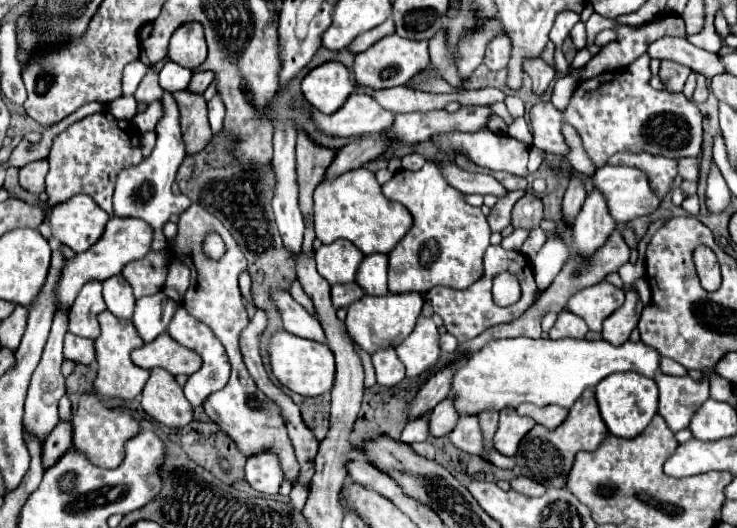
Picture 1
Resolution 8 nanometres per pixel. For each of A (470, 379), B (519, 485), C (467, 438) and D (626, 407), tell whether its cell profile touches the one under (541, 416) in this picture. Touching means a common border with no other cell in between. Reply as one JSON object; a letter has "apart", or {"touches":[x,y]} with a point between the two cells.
{"A":{"touches":[542,405]},"B":"apart","C":"apart","D":"apart"}

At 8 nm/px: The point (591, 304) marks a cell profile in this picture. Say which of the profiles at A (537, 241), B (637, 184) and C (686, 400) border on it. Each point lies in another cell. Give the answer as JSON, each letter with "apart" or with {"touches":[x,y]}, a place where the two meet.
{"A":"apart","B":"apart","C":"apart"}

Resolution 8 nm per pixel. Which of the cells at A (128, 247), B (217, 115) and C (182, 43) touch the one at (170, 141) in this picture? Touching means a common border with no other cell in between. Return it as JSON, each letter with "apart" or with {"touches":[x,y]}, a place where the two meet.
{"A":{"touches":[143,221]},"B":"apart","C":"apart"}

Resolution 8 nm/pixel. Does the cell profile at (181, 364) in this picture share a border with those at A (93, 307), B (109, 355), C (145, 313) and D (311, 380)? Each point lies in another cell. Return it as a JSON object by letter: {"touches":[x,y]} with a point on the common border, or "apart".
{"A":"apart","B":{"touches":[135,363]},"C":{"touches":[156,337]},"D":"apart"}

